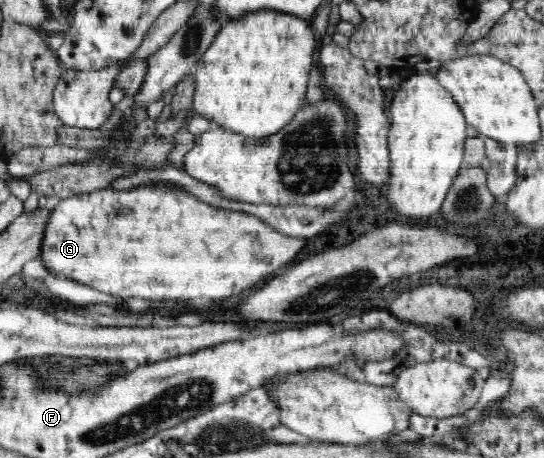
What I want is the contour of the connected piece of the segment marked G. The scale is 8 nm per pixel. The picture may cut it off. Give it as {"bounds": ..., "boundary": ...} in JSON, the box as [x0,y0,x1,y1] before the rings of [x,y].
{"bounds":[41,184,306,307],"boundary":[[[152,184],[129,190],[106,187],[60,199],[49,214],[43,234],[41,255],[48,273],[70,276],[88,288],[120,300],[201,298],[203,307],[212,301],[208,298],[238,296],[258,286],[264,278],[294,260],[306,244],[306,240],[280,234],[257,216],[206,204],[175,184]]]}

